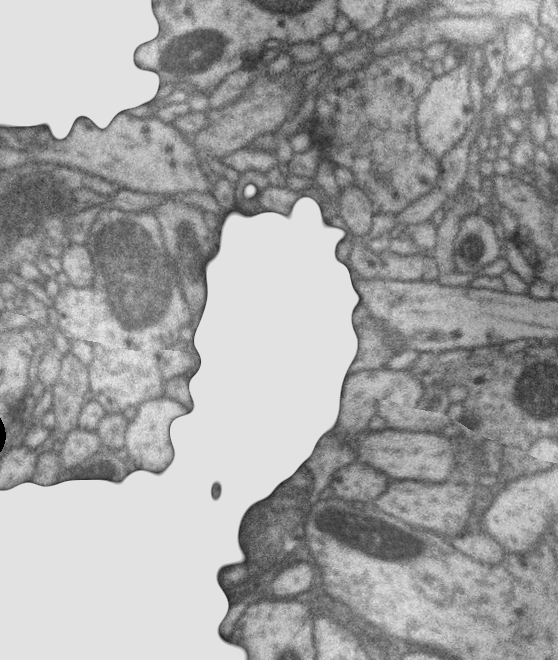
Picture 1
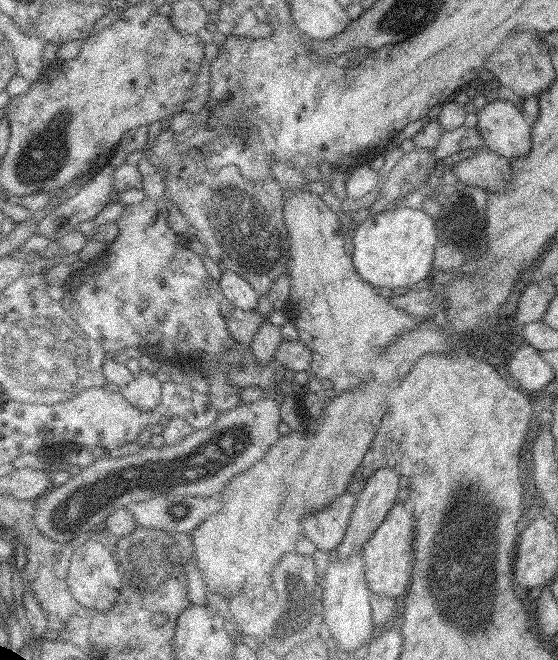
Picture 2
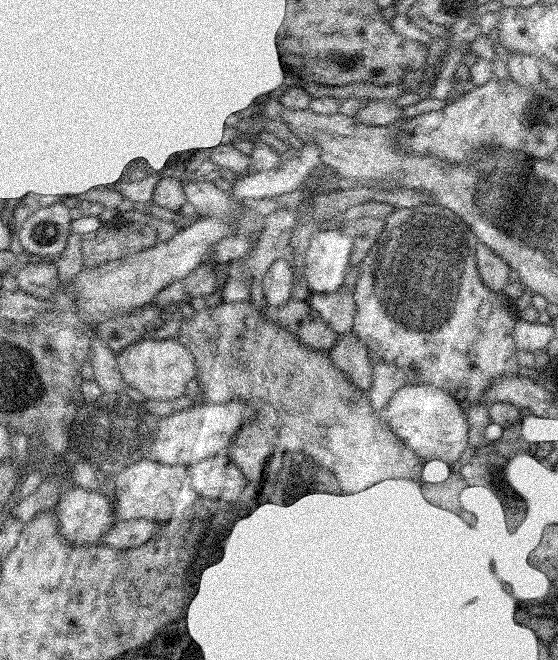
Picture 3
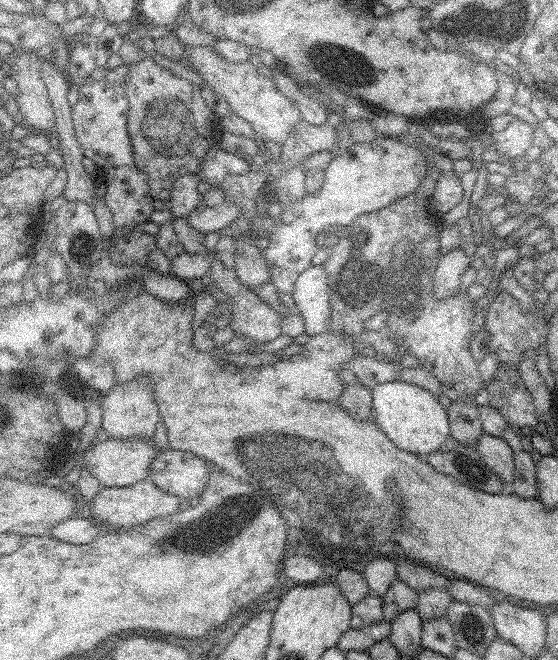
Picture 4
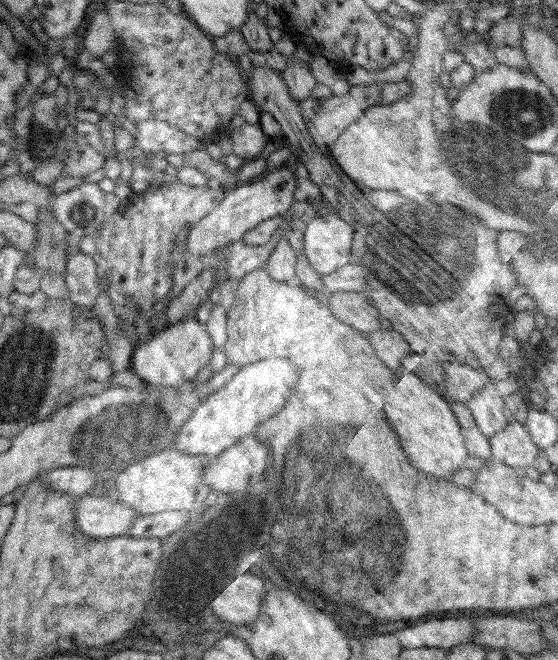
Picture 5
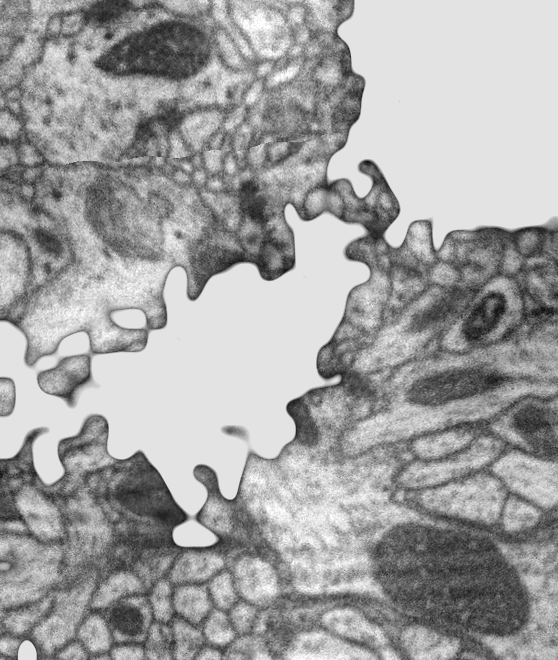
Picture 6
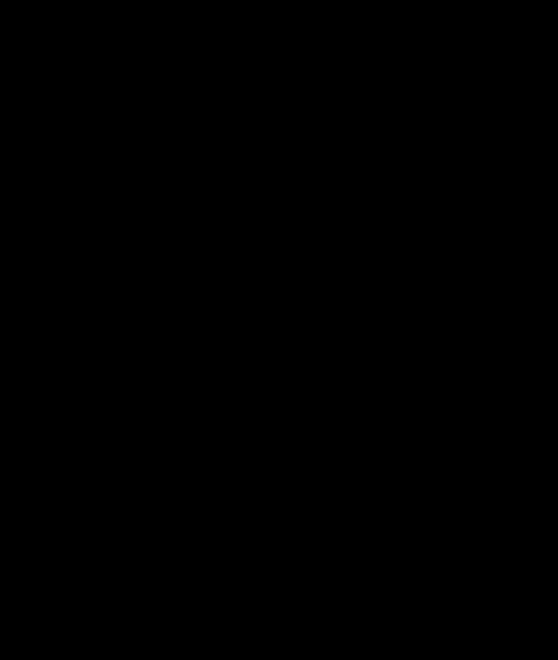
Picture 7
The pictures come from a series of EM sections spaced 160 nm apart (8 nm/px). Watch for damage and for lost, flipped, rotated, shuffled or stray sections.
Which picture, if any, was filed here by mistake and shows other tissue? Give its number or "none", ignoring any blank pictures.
none

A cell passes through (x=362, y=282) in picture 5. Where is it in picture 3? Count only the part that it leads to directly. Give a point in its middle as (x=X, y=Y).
(x=338, y=310)

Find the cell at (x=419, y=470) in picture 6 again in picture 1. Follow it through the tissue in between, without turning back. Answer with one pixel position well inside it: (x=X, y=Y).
(x=358, y=483)

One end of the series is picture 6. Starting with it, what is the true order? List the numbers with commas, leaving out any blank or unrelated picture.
6, 2, 4, 1, 3, 5

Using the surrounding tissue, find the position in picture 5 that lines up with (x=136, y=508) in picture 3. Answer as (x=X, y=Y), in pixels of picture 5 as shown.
(x=134, y=503)

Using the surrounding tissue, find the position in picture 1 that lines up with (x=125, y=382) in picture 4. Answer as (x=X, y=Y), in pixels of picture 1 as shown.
(x=395, y=380)

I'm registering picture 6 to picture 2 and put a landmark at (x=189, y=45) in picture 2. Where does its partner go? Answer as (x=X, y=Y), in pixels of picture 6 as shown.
(x=37, y=137)

